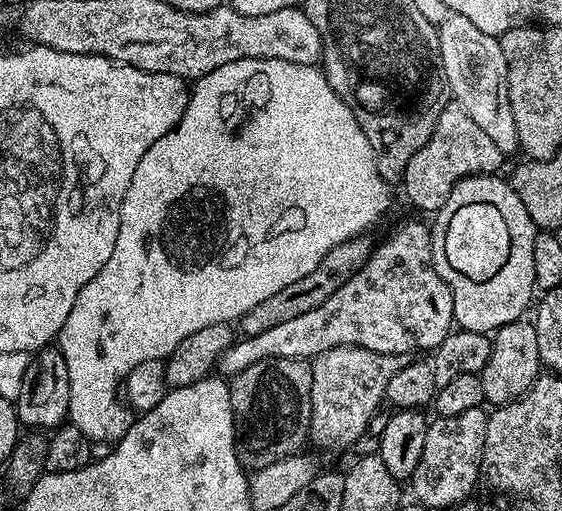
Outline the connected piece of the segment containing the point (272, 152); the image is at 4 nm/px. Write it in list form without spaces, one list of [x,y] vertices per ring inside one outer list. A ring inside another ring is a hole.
[[[278,58],[236,59],[236,63],[224,63],[224,67],[216,67],[216,71],[197,78],[190,89],[190,99],[186,102],[186,110],[180,121],[164,136],[156,139],[156,143],[144,151],[144,159],[136,163],[136,171],[128,181],[128,191],[120,207],[120,235],[116,235],[112,256],[104,267],[100,267],[96,279],[84,283],[56,338],[56,348],[64,355],[64,363],[68,363],[69,424],[80,427],[80,431],[84,431],[84,435],[94,443],[116,443],[126,436],[134,424],[135,414],[130,405],[124,403],[120,390],[134,368],[145,360],[169,357],[181,341],[200,331],[200,327],[237,322],[239,317],[252,311],[256,303],[276,295],[276,291],[296,283],[296,279],[304,279],[308,271],[316,271],[316,263],[320,263],[320,259],[324,259],[332,247],[344,243],[349,237],[365,234],[369,225],[377,223],[390,205],[390,189],[380,171],[376,171],[372,147],[360,123],[356,123],[356,115],[344,98],[336,95],[334,88],[326,82],[321,68],[297,65]]]

